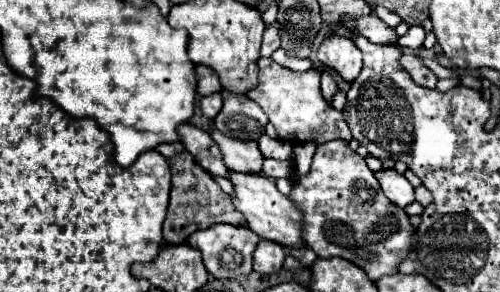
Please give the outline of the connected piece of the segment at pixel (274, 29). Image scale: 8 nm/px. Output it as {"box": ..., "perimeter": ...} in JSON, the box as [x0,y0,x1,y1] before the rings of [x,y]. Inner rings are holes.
{"box":[260,22,281,57],"perimeter":[[[277,22],[266,27],[260,49],[262,57],[270,57],[275,50],[280,48],[280,31],[281,26]]]}

